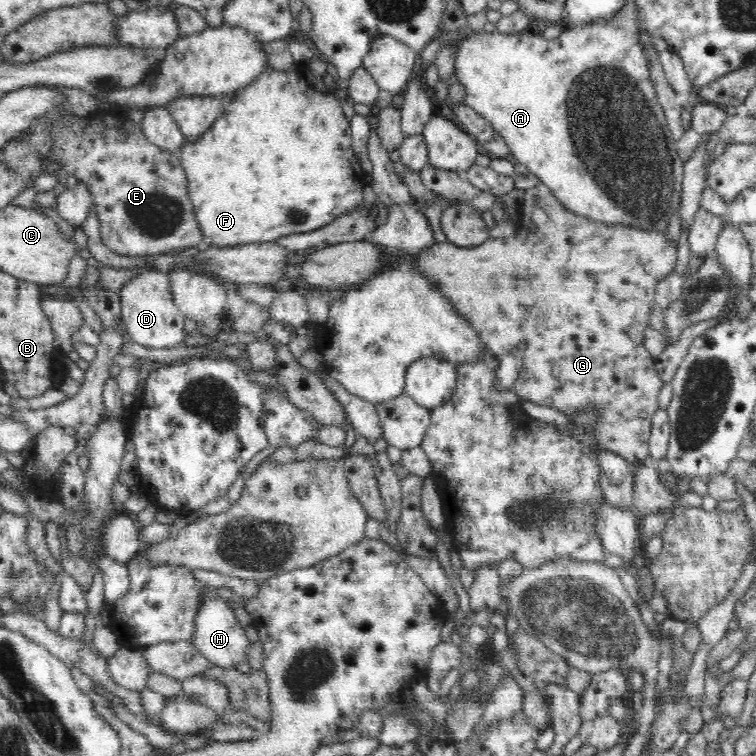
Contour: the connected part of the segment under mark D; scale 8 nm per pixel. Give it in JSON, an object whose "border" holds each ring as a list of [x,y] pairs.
{"border":[[[158,269],[140,271],[118,290],[121,302],[121,317],[130,340],[150,348],[172,348],[188,343],[185,331],[186,318],[174,304],[169,283],[169,273]]]}

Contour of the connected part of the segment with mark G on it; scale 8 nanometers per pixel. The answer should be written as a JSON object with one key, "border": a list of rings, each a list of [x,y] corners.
{"border":[[[544,183],[525,190],[524,201],[519,205],[517,232],[504,239],[489,238],[485,243],[475,247],[459,247],[450,241],[435,242],[417,257],[413,258],[413,266],[422,273],[449,300],[455,311],[465,318],[469,325],[478,333],[481,342],[498,356],[507,355],[511,350],[522,347],[522,368],[512,392],[522,402],[528,401],[540,406],[547,406],[562,412],[572,418],[578,411],[593,410],[597,416],[597,426],[593,431],[597,440],[597,448],[622,456],[630,465],[637,464],[649,457],[648,442],[651,436],[651,425],[654,414],[659,410],[658,396],[663,388],[663,382],[654,369],[655,358],[646,350],[643,343],[644,331],[650,327],[650,307],[655,300],[657,284],[676,266],[676,243],[672,243],[666,233],[632,228],[622,224],[604,224],[592,221],[570,211],[560,203]]]}

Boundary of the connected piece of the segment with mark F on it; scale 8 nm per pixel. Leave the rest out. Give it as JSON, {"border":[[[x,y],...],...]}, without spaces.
{"border":[[[269,66],[252,84],[248,84],[226,98],[224,114],[217,118],[206,132],[194,140],[186,141],[181,146],[178,157],[187,176],[189,198],[193,204],[199,227],[203,235],[210,239],[212,246],[226,248],[240,246],[240,244],[272,243],[272,240],[278,240],[282,236],[314,232],[319,227],[330,224],[342,213],[353,211],[363,205],[362,190],[367,185],[367,181],[356,154],[354,154],[350,125],[342,111],[342,105],[342,101],[336,97],[334,90],[326,89],[322,77],[317,74],[312,79],[303,71],[302,67],[285,72],[277,71]]]}

